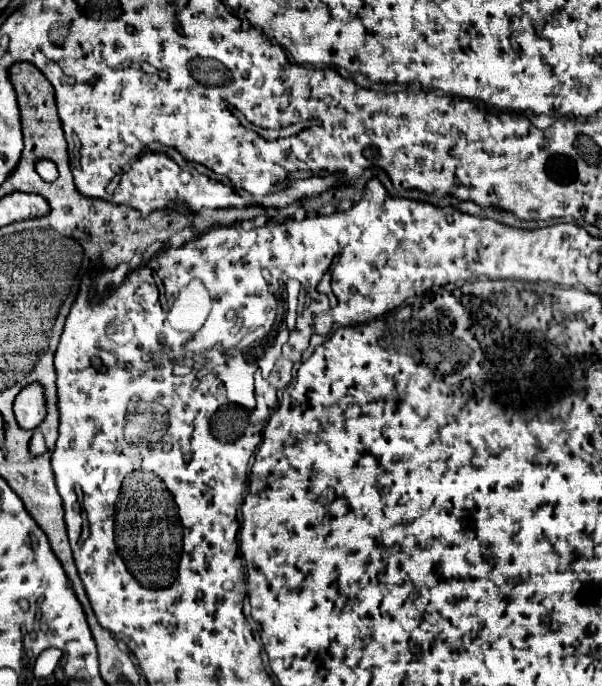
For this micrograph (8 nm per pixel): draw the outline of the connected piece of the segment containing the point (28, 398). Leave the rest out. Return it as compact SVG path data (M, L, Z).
M24 388L14 402L14 414L16 414L16 422L20 428L24 430L34 430L40 420L44 420L44 400L42 400L42 392L38 388Z

